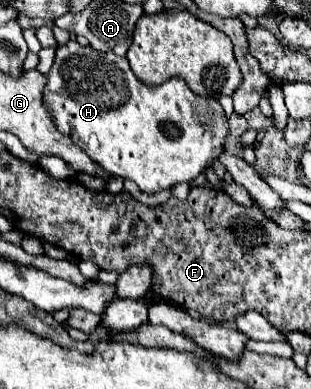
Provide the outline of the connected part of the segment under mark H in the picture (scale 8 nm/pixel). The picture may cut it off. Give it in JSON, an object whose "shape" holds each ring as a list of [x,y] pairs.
{"shape":[[[77,41],[57,47],[55,61],[47,73],[47,85],[43,89],[43,103],[55,123],[55,127],[69,135],[71,141],[81,147],[95,163],[105,171],[131,179],[145,193],[171,189],[175,183],[191,183],[207,165],[217,161],[227,137],[227,117],[217,99],[195,95],[183,79],[171,77],[161,85],[147,85],[139,81],[127,57],[113,53],[101,53],[91,47],[81,47]]]}

